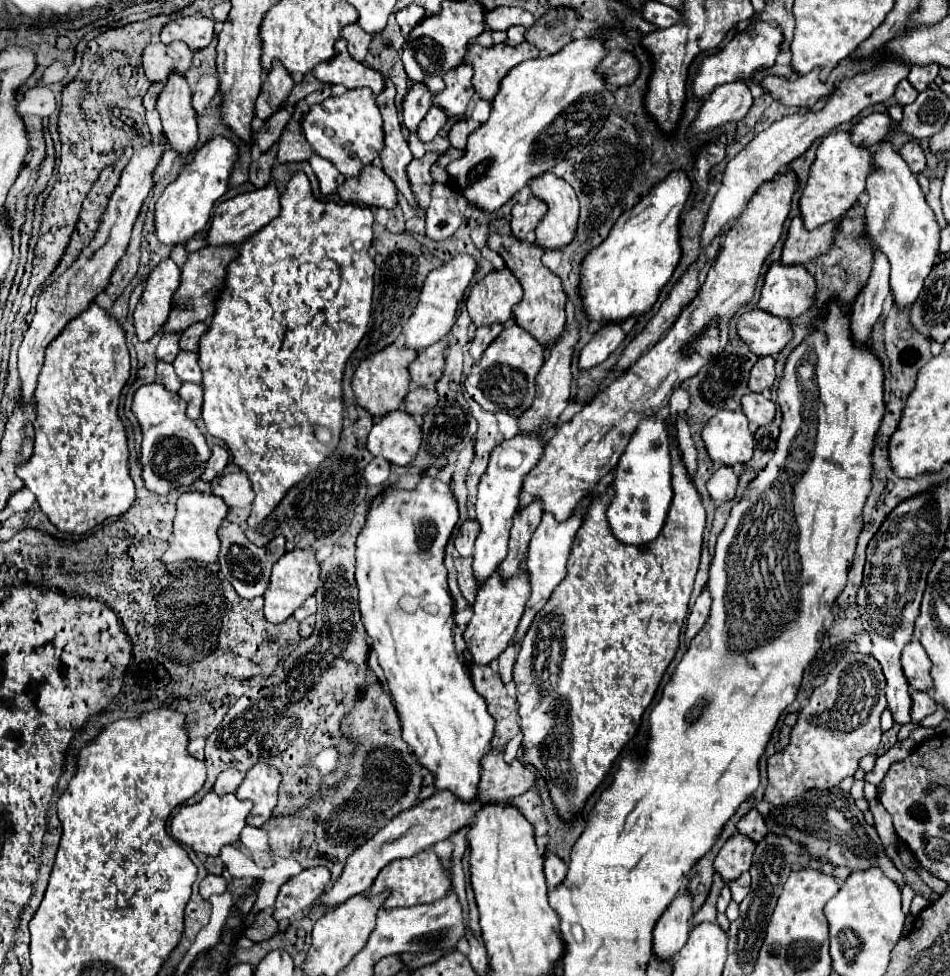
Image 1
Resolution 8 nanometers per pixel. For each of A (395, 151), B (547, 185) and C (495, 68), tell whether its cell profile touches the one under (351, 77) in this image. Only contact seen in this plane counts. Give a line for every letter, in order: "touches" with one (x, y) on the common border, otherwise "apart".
A: touches (383, 87)
B: apart
C: apart

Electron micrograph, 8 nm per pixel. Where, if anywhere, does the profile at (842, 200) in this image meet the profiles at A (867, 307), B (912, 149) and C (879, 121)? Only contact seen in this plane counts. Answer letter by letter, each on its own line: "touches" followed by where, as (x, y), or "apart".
A: apart
B: apart
C: touches (856, 144)

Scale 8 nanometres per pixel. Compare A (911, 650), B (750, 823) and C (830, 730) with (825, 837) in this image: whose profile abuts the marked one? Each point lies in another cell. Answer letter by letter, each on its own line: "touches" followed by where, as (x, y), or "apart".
A: apart
B: touches (765, 824)
C: touches (802, 793)

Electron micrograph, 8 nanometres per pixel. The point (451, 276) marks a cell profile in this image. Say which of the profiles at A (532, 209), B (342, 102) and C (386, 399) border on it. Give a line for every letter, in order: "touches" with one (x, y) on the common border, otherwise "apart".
A: apart
B: apart
C: touches (411, 349)

